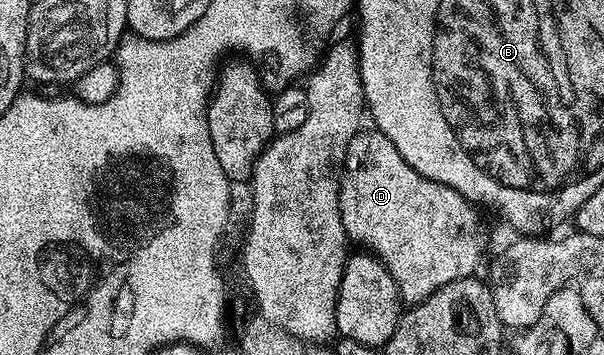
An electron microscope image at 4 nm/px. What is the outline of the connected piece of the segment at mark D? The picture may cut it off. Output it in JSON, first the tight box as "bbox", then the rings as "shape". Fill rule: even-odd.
{"bbox":[339,127,485,302],"shape":[[[362,127],[351,143],[347,143],[339,191],[339,211],[345,236],[350,242],[358,241],[384,265],[397,285],[402,302],[425,301],[439,291],[439,287],[478,272],[477,264],[485,253],[485,233],[481,230],[481,217],[473,209],[476,208],[451,187],[419,175],[419,171],[399,155],[395,143],[377,128]]]}

